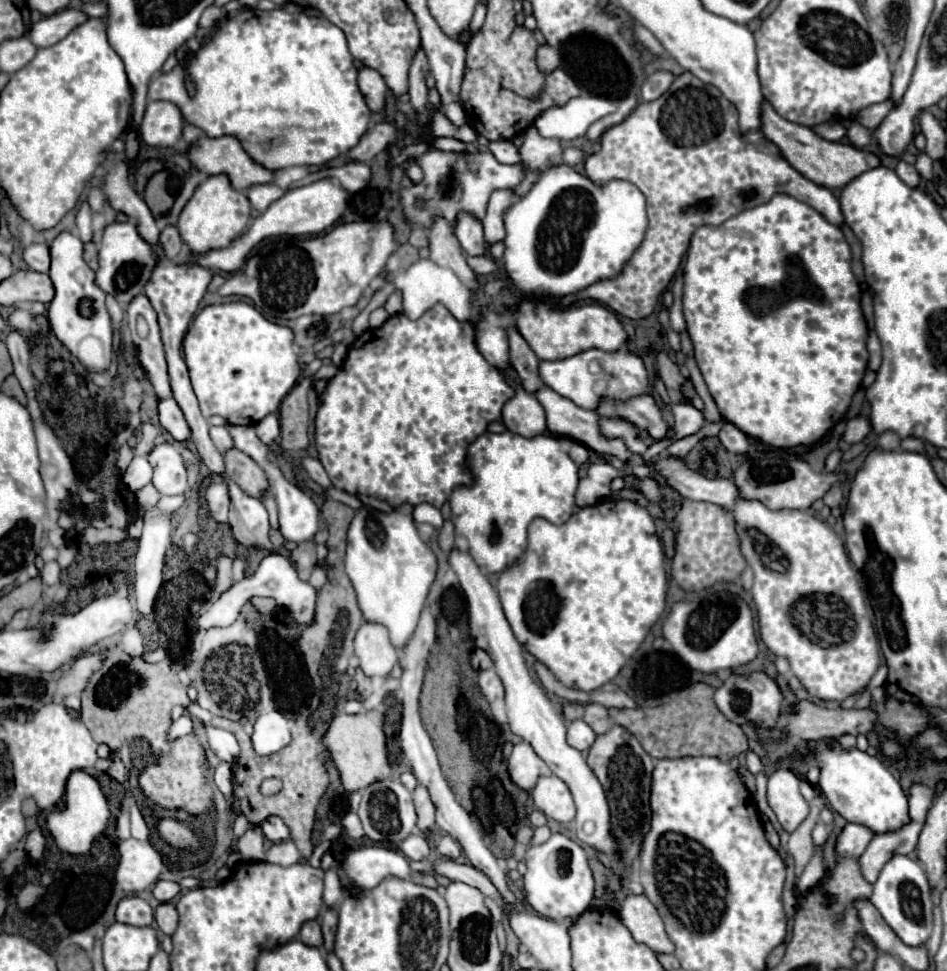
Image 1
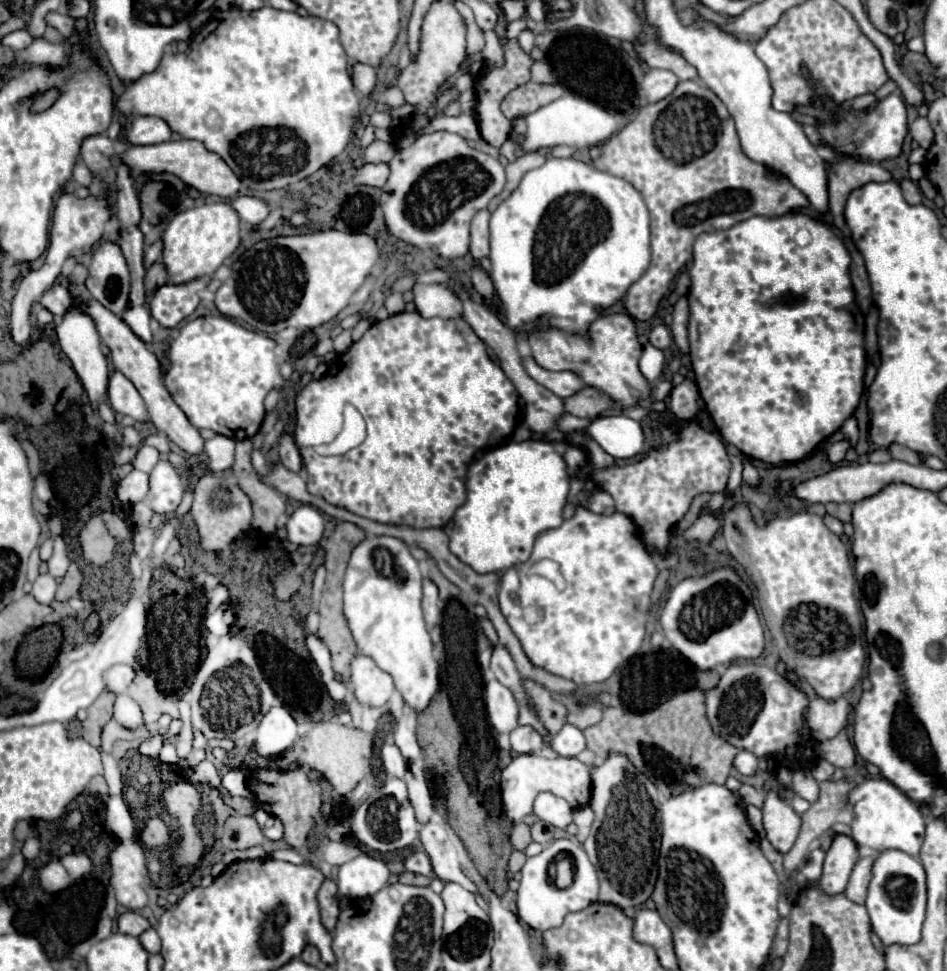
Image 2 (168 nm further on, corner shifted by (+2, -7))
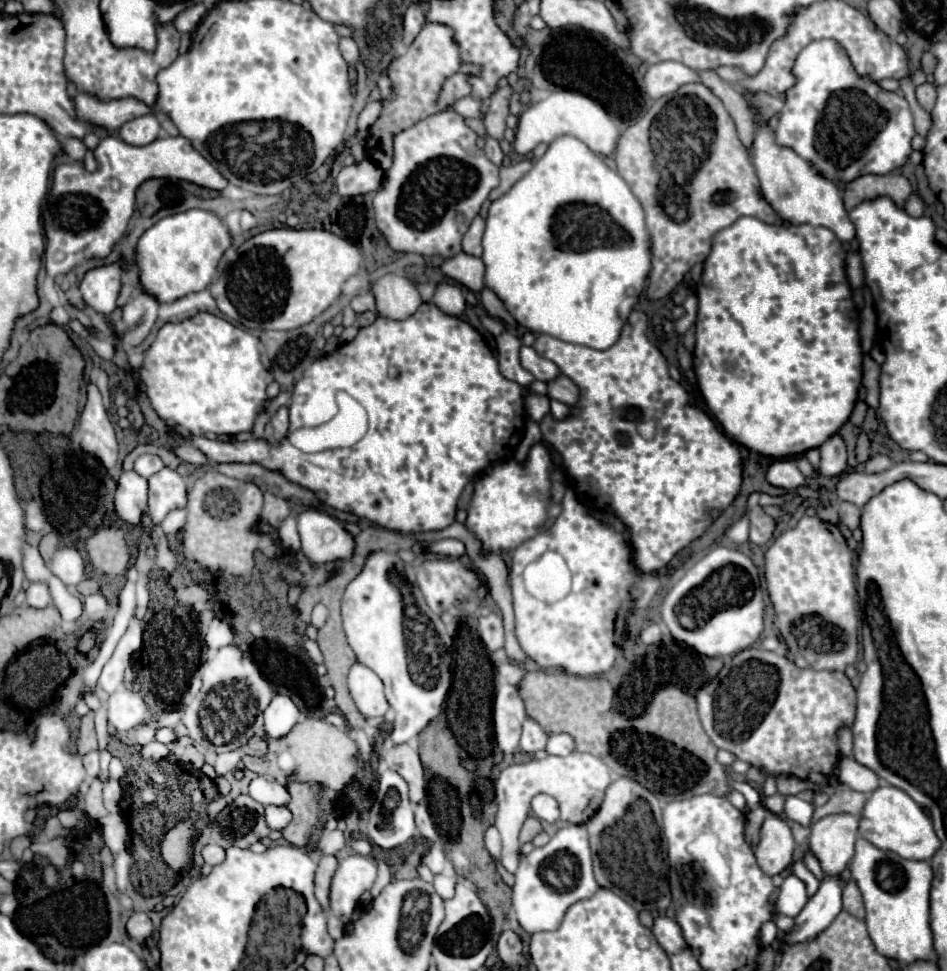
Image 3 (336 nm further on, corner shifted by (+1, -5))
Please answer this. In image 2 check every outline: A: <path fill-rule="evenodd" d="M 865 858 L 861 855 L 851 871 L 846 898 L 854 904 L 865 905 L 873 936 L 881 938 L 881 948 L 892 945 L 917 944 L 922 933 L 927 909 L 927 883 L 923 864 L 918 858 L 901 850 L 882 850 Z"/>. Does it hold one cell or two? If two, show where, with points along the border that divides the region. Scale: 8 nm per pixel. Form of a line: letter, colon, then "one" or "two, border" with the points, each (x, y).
A: two, border (874, 856), (870, 867), (864, 904)

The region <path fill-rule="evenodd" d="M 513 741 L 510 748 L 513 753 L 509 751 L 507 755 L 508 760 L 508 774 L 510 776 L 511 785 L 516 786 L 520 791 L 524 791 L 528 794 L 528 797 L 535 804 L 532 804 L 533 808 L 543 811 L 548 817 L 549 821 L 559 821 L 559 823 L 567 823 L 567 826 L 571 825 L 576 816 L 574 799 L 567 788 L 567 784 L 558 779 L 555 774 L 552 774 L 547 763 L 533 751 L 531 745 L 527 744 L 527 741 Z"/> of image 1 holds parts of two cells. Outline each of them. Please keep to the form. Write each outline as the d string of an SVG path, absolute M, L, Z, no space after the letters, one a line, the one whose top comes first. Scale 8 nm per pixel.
M513 741L507 755L508 774L510 776L511 785L516 786L520 791L527 794L535 788L536 781L542 776L551 776L552 771L547 763L533 751L531 745L527 741Z
M555 774L539 777L535 788L529 792L528 797L530 801L531 797L535 801L532 807L543 811L551 822L555 819L555 821L567 823L569 826L575 819L574 799L567 784L558 779Z

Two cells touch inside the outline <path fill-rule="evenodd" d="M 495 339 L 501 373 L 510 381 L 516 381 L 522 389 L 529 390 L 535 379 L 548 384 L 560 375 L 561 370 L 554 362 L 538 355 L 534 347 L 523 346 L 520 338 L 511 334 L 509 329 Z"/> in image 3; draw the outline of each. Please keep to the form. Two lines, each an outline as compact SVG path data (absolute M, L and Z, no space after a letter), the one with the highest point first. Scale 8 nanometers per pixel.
M506 329L495 339L495 352L501 373L510 381L516 381L522 389L529 390L535 379L520 362L520 350L522 349L520 338Z
M523 346L520 350L520 362L522 367L528 370L534 379L548 384L551 379L560 375L561 370L554 362L544 358L534 350L534 347Z

